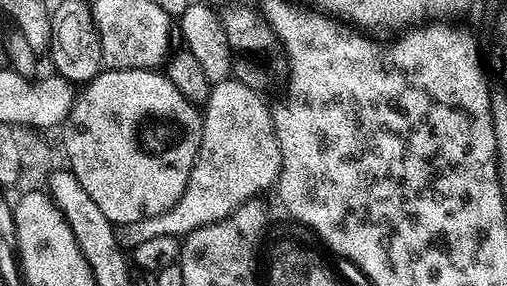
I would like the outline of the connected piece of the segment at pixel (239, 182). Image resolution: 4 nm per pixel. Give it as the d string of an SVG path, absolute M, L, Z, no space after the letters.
M234 77L214 84L207 98L203 113L201 149L195 158L185 193L165 213L145 217L141 221L122 224L118 228L119 243L125 249L141 245L153 237L185 237L202 227L212 226L222 219L230 219L242 203L262 196L276 186L283 157L275 136L272 108L260 92L249 89Z

